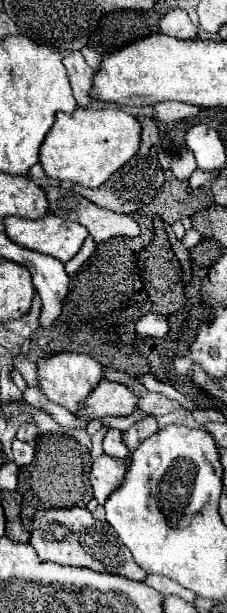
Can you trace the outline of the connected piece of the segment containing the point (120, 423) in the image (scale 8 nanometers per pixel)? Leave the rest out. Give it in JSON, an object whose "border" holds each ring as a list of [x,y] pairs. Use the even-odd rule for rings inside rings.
{"border":[[[135,411],[132,415],[128,415],[128,417],[104,417],[104,423],[108,423],[110,427],[116,427],[116,429],[122,429],[122,431],[126,431],[128,427],[132,427],[138,419],[143,419],[147,417],[147,413],[142,413],[142,411]]]}

